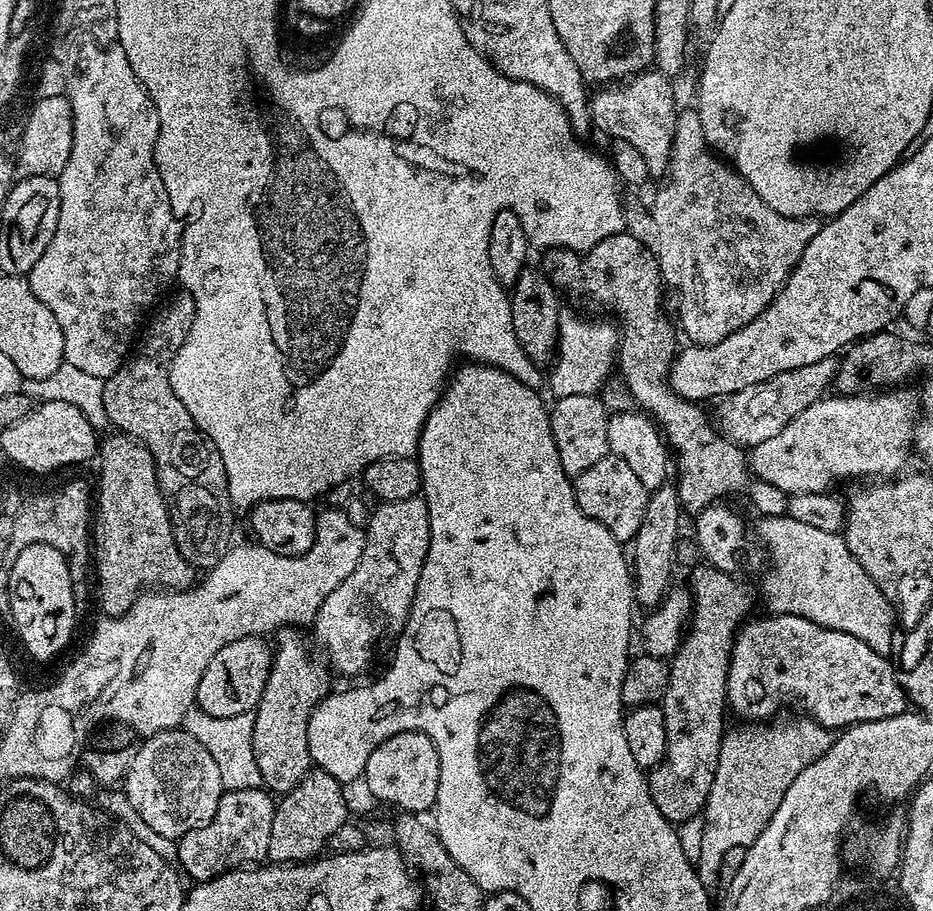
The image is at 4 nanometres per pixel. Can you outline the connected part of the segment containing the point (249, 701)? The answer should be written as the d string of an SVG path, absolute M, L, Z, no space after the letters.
M247 636L222 646L222 650L210 658L206 670L202 670L195 707L214 718L234 718L234 714L252 712L262 698L262 690L266 690L266 678L272 669L273 649L266 641L264 636Z

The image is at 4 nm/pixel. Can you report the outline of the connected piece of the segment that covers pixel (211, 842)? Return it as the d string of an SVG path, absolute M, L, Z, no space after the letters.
M263 787L246 790L228 790L221 795L214 814L198 828L192 828L186 835L175 841L176 860L180 868L189 876L189 881L213 880L221 872L231 872L234 868L243 868L257 863L256 860L267 857L270 842L270 826L276 813L273 797Z

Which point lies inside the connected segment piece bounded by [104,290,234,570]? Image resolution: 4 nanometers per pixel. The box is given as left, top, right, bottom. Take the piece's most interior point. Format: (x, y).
(139, 400)

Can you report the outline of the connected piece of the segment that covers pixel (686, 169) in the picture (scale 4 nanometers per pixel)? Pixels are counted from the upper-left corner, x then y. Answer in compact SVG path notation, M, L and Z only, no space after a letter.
M695 119L683 121L674 176L676 180L680 179L680 193L676 200L664 200L657 206L652 224L660 243L659 255L676 275L675 283L682 293L682 320L684 318L688 323L693 332L691 335L697 341L708 341L726 334L759 307L779 283L780 276L799 251L810 228L803 220L791 220L770 211L751 187L727 163L718 159Z

